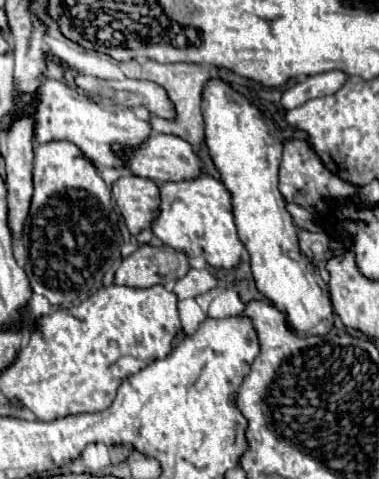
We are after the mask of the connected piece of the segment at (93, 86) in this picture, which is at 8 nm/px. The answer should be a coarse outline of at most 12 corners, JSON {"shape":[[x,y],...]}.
{"shape":[[76,75],[84,93],[176,119],[166,89],[146,79],[104,81]]}

